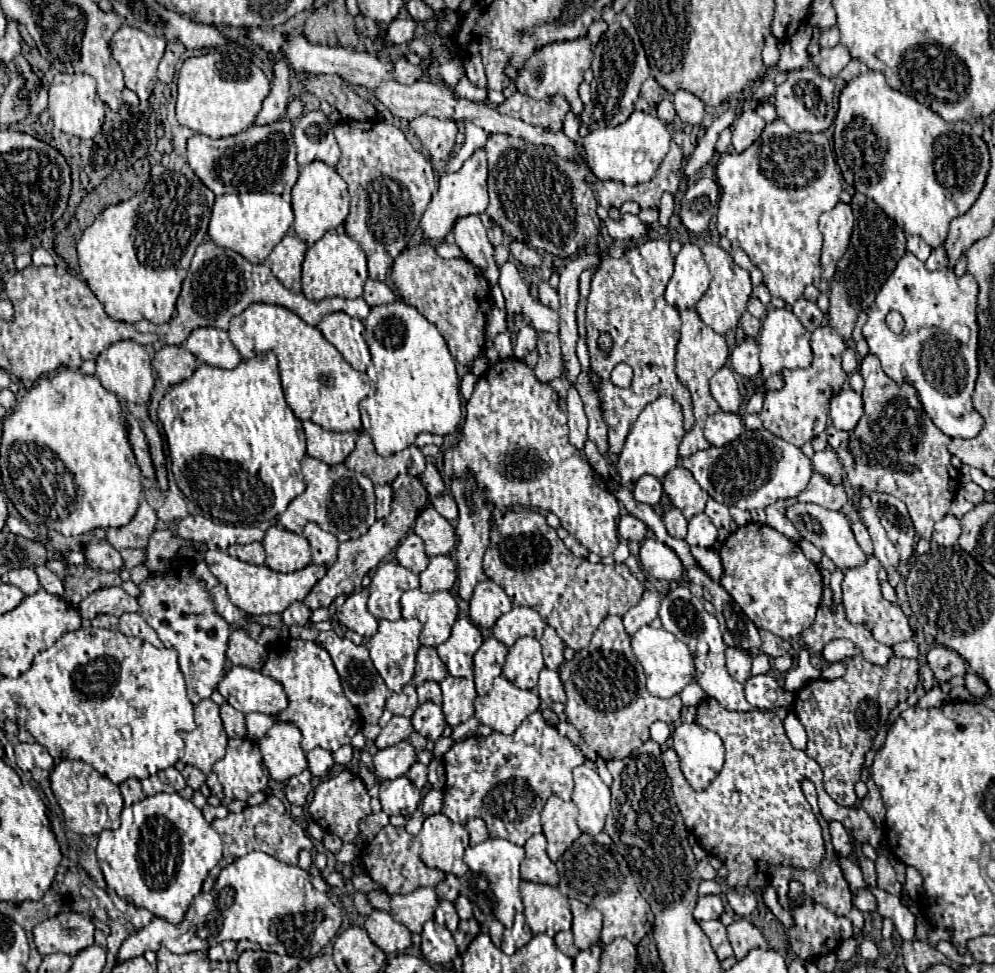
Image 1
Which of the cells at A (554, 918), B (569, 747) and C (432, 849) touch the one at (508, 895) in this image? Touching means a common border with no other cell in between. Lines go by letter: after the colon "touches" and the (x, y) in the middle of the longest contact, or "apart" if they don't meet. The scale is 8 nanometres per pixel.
A: touches (520, 895)
B: touches (507, 840)
C: touches (465, 863)

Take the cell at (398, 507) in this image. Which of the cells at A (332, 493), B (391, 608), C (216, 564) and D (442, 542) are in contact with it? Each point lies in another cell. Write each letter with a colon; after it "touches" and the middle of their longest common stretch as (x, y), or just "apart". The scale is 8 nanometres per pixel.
A: touches (361, 535)
B: touches (378, 565)
C: touches (316, 583)
D: touches (417, 516)

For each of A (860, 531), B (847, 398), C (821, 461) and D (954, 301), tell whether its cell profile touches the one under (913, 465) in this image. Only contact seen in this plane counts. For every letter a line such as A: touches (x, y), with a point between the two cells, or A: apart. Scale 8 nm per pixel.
A: apart
B: touches (857, 422)
C: touches (839, 459)
D: touches (915, 393)

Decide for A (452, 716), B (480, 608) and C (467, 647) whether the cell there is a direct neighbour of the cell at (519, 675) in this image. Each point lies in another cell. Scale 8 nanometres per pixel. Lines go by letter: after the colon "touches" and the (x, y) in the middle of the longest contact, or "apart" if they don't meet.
A: apart
B: apart
C: apart

